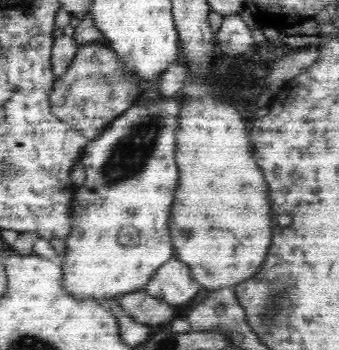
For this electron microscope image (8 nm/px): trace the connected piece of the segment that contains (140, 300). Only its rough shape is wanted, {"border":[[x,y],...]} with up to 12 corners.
{"border":[[144,289],[120,296],[124,313],[138,323],[172,322],[174,308]]}

